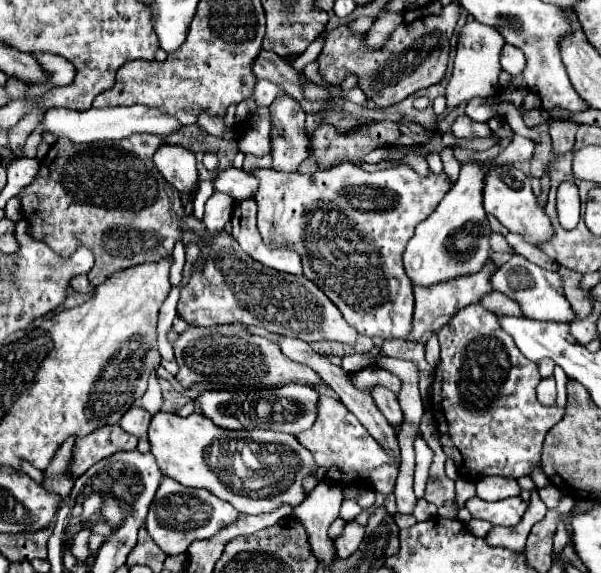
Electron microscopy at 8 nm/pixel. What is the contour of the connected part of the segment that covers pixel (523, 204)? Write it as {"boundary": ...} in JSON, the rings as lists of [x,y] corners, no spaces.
{"boundary":[[[485,165],[485,179],[483,179],[483,207],[487,213],[495,215],[509,231],[521,233],[527,243],[537,245],[553,235],[549,217],[543,209],[537,207],[537,199],[531,191],[529,177],[515,169],[513,165]]]}

